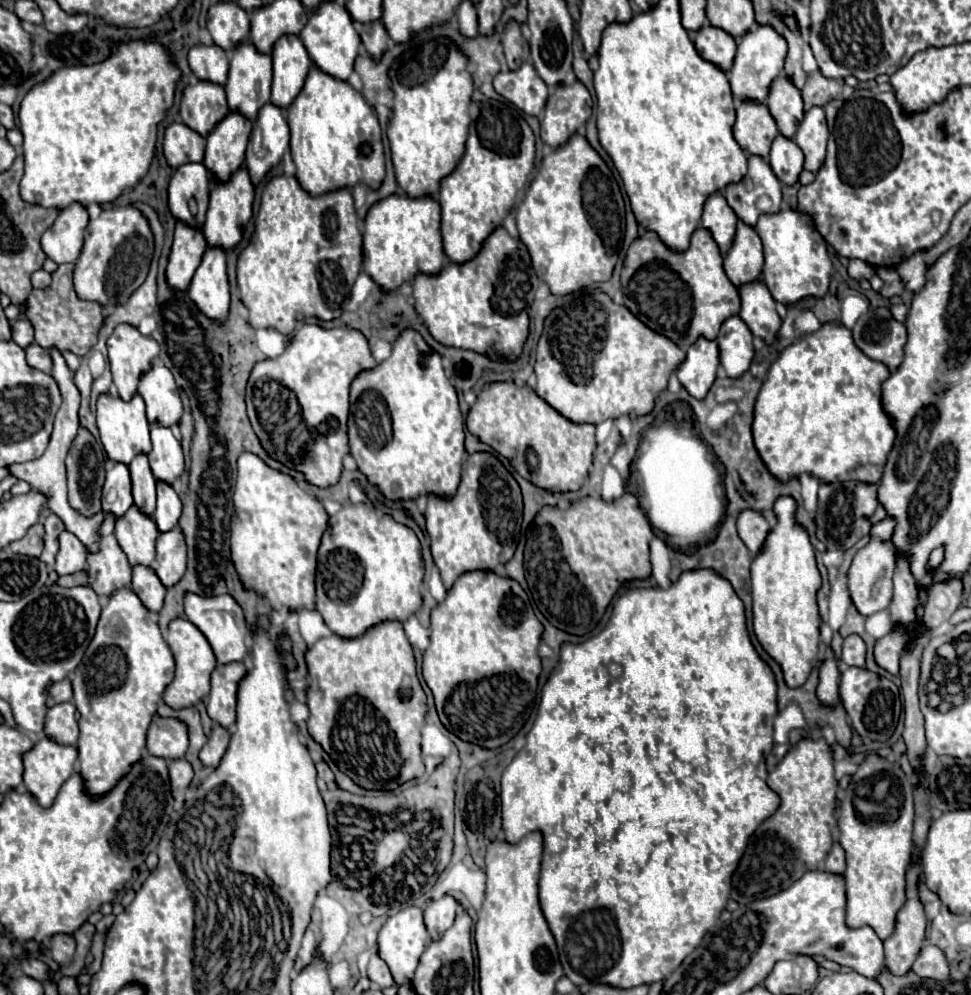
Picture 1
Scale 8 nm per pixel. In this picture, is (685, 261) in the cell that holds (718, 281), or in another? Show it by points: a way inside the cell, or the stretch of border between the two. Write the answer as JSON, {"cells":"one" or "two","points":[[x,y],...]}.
{"cells":"one","points":[[717,279],[703,274]]}

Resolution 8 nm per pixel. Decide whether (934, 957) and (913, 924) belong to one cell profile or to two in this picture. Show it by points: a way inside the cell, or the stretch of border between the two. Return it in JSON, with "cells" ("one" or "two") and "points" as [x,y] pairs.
{"cells":"two","points":[[911,969],[914,960],[916,960],[917,953],[920,952],[920,948],[922,948],[922,946],[925,946],[925,943],[929,941]]}

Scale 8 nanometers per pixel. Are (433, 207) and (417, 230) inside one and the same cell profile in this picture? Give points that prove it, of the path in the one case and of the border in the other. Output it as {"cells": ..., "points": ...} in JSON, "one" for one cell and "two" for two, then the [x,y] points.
{"cells":"one","points":[[416,220]]}

